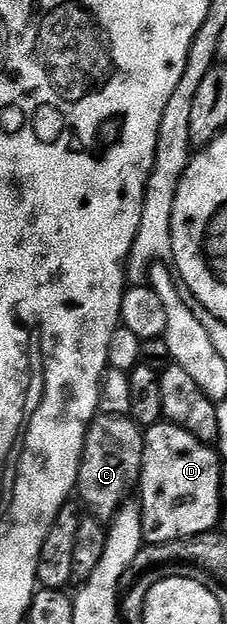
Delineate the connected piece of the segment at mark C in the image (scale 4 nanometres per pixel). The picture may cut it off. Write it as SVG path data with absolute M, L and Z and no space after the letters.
M97 413L84 437L84 451L77 474L78 498L89 506L91 513L101 520L111 520L122 503L133 493L140 480L144 455L144 430L131 417L120 414Z

